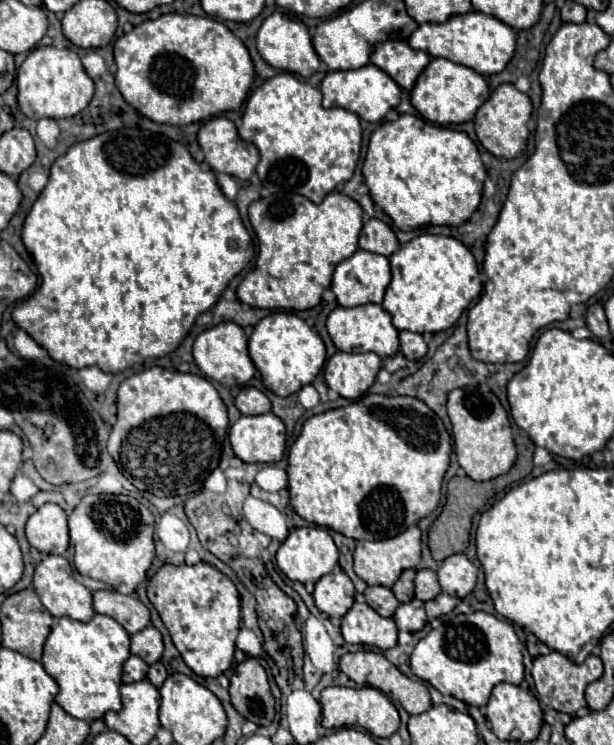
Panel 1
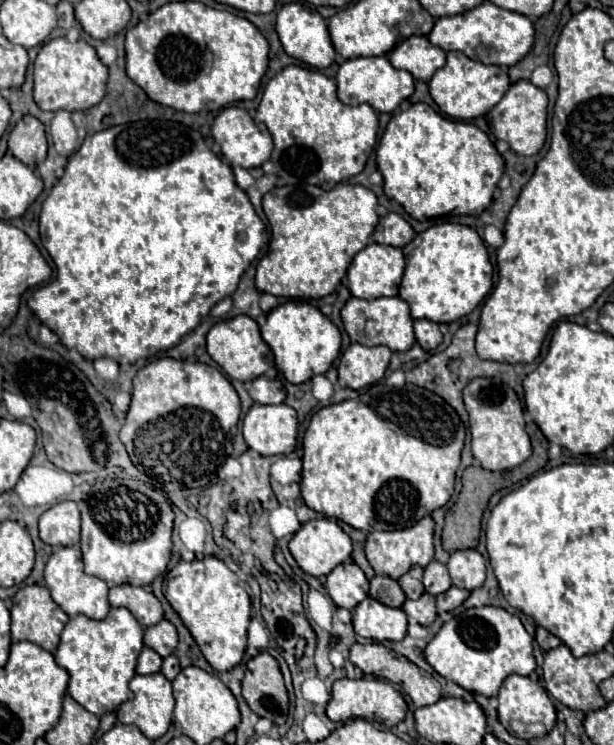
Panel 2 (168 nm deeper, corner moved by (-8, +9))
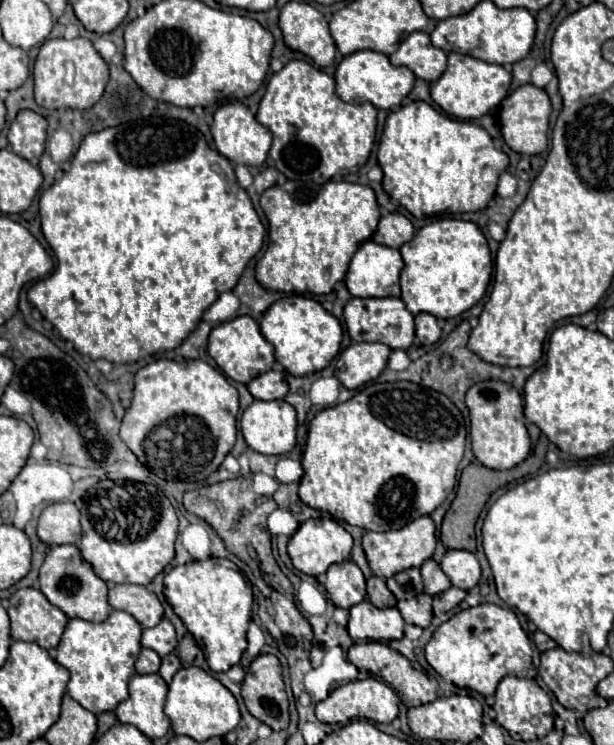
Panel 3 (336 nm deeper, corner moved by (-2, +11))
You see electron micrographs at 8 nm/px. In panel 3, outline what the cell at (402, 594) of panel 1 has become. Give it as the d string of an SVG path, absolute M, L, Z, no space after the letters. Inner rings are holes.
M408 568L408 570L388 578L386 584L398 600L412 598L412 596L418 596L422 592L422 578L420 578L418 568Z

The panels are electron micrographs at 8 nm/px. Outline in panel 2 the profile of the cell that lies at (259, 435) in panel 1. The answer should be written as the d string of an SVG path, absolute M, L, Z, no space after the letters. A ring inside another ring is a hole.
M254 404L242 422L242 434L246 444L262 456L290 454L298 438L296 410L286 404Z

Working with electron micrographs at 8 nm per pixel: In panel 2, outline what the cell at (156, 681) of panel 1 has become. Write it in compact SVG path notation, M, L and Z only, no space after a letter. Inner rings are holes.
M172 654L172 656L164 658L164 664L162 664L162 670L160 670L160 672L162 672L168 680L174 680L180 670L182 670L182 668L180 668L180 662L178 662L178 658Z

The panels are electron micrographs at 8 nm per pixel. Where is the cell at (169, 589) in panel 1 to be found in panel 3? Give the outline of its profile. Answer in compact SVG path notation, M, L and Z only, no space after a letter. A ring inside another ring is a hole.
M208 558L176 566L164 576L164 596L188 632L202 644L206 662L214 672L226 672L240 662L246 650L246 630L254 598L250 582L240 574L234 562Z

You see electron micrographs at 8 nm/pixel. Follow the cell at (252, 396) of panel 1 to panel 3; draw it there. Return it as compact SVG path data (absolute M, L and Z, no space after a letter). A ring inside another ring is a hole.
M268 370L248 384L248 392L258 400L280 400L288 392L288 384L282 372Z

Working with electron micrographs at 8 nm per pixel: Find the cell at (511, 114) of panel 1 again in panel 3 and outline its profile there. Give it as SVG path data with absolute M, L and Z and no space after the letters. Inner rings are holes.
M524 84L516 88L510 96L500 102L498 120L506 144L518 154L540 154L548 146L548 118L550 118L550 98L542 88L534 84Z

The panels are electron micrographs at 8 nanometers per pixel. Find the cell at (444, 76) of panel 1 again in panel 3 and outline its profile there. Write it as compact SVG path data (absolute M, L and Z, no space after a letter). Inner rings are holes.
M450 52L446 70L430 86L430 96L446 114L460 120L476 120L500 104L500 100L510 90L510 82L512 82L512 74L504 66L488 64L466 54Z

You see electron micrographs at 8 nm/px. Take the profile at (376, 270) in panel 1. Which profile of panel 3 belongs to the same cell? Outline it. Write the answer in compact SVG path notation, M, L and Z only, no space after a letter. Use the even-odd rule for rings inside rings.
M366 240L358 246L350 266L348 266L348 272L346 272L346 286L350 290L352 296L358 296L358 298L384 298L384 296L400 296L400 284L398 284L398 278L400 278L400 270L402 270L404 262L402 262L402 256L400 256L400 250L396 248L388 248L388 246L382 246L382 244L376 244L374 240Z

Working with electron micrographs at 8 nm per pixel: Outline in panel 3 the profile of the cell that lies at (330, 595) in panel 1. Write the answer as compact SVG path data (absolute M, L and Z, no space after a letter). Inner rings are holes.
M352 560L342 564L332 564L326 572L324 588L332 604L340 608L352 608L354 604L366 598L364 574Z

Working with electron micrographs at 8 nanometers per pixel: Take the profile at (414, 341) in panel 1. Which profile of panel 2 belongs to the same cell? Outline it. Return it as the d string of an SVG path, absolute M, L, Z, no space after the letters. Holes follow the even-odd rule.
M414 320L414 334L416 334L416 342L424 350L434 350L442 342L438 324L430 320Z

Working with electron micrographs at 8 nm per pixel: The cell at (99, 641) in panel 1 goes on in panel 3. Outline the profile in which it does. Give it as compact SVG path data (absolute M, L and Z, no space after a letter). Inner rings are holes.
M120 610L110 612L110 616L100 624L92 624L92 622L82 620L82 618L70 618L68 620L64 634L62 634L62 640L56 648L56 662L62 664L70 672L68 694L82 708L90 710L92 714L100 714L100 712L114 710L122 700L128 698L128 680L134 672L136 656L140 654L140 634L142 634L140 624L132 616L128 616L128 612L120 612Z

